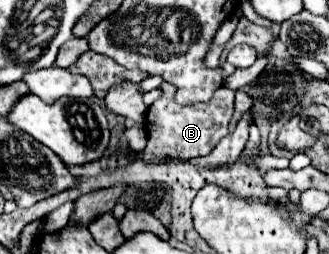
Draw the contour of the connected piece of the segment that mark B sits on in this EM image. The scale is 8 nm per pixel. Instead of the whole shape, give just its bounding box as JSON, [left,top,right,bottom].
[144,81,234,159]

